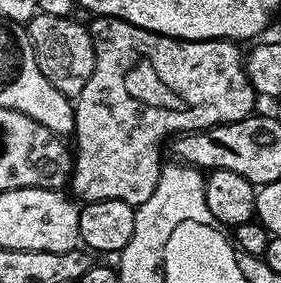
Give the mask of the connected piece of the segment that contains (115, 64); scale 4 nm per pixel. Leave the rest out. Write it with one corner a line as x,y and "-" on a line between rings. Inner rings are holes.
97,16
91,21
90,31
92,41
96,47
96,74
94,82
86,85
82,94
75,97
74,107
76,109
76,131
74,141
74,171
70,177
70,188
73,188
75,199
89,204
90,202
102,202
103,200
117,200
126,202
133,206
139,206
154,194
154,186
160,177
160,168
140,168
140,148
148,148
152,144
152,136
148,132
140,132
140,120
148,128
157,128
160,132
165,132
168,138
175,137
177,134
187,134
190,132
203,132
205,128
213,128
216,124
229,124
245,120
247,116
253,115
252,108
258,103
256,91
252,88
250,78
244,69
245,53
239,43
231,40
175,40
172,36
163,36
150,30
142,30
125,20
119,20
117,16
-
140,108
145,108
145,112
140,116

